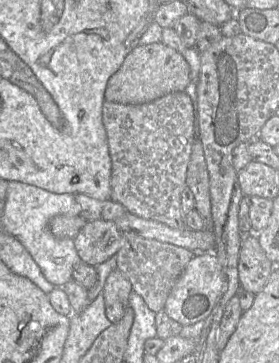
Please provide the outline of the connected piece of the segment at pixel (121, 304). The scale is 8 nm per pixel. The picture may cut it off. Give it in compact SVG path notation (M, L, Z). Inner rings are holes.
M117 268L110 273L104 285L103 295L105 315L112 324L118 323L124 317L132 291L130 281Z

